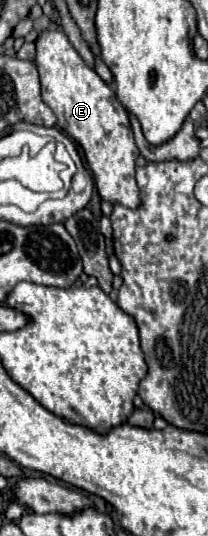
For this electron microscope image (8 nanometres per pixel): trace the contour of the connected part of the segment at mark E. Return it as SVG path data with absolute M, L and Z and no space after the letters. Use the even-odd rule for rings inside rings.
M46 29L36 39L36 67L42 81L42 99L58 117L60 129L80 143L92 177L102 199L136 209L140 205L140 193L136 189L134 167L140 155L126 109L120 105L114 89L106 85L98 73L84 63L84 59L70 45L62 31Z

